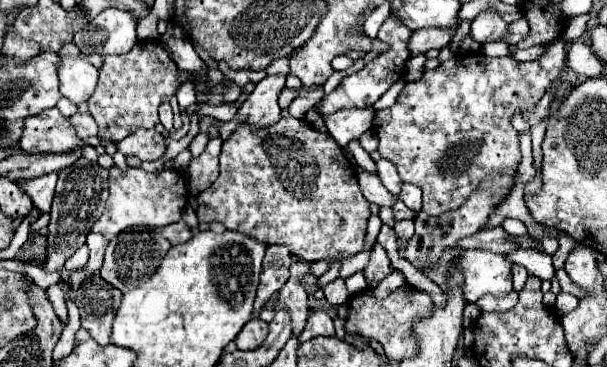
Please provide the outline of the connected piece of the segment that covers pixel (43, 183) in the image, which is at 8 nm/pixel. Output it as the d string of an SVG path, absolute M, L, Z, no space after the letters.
M48 173L48 175L24 181L22 191L32 199L34 207L38 207L42 213L50 211L50 205L52 205L52 199L54 199L56 179L58 179L56 173Z

